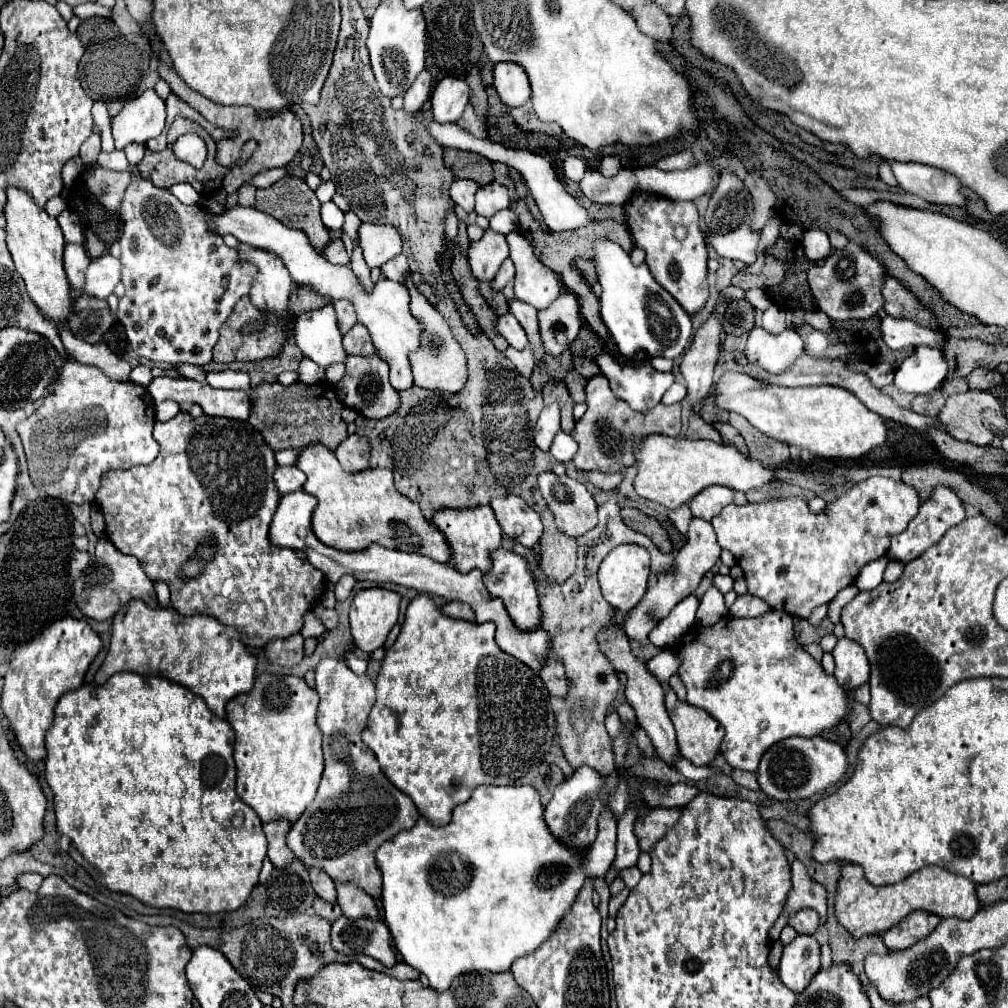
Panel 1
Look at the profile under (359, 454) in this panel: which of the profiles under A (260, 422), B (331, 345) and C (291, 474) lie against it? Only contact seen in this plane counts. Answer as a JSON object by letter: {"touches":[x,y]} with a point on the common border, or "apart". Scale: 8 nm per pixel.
{"A":{"touches":[341,442]},"B":"apart","C":"apart"}

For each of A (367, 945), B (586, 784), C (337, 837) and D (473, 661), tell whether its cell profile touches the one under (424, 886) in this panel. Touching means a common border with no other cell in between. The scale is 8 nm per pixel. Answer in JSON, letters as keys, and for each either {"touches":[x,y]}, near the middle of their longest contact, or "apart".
{"A":{"touches":[390,937]},"B":{"touches":[564,843]},"C":{"touches":[379,846]},"D":{"touches":[462,802]}}

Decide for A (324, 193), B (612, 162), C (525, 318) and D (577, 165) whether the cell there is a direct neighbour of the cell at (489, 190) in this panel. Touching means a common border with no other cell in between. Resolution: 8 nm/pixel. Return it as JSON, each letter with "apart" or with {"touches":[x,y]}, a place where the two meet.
{"A":"apart","B":"apart","C":"apart","D":"apart"}

